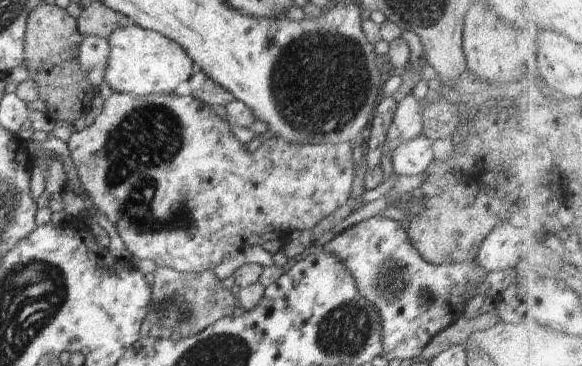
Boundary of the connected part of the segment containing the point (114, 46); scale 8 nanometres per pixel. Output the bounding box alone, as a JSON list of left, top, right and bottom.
[104,24,194,97]

